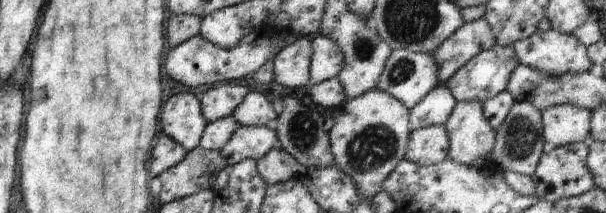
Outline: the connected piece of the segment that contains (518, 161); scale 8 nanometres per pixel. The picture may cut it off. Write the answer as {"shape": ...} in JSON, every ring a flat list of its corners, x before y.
{"shape":[[515,101,508,116,496,130,495,145,491,152,492,165,502,172,512,171,531,178,544,150,543,118,530,101]]}

